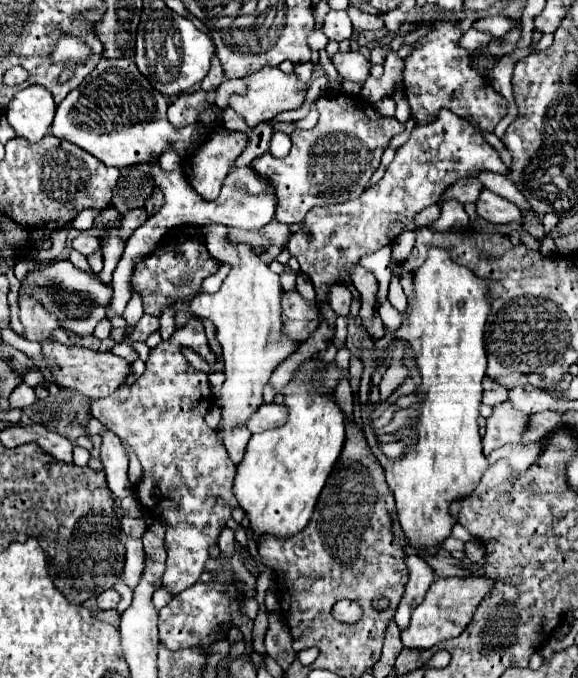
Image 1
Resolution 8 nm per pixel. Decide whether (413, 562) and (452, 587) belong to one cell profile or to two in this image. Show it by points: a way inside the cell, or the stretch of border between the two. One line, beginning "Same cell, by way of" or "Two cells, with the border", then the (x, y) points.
Two cells, with the border (401, 630), (408, 628), (412, 611), (416, 608), (416, 605), (419, 605), (424, 600), (435, 578)

